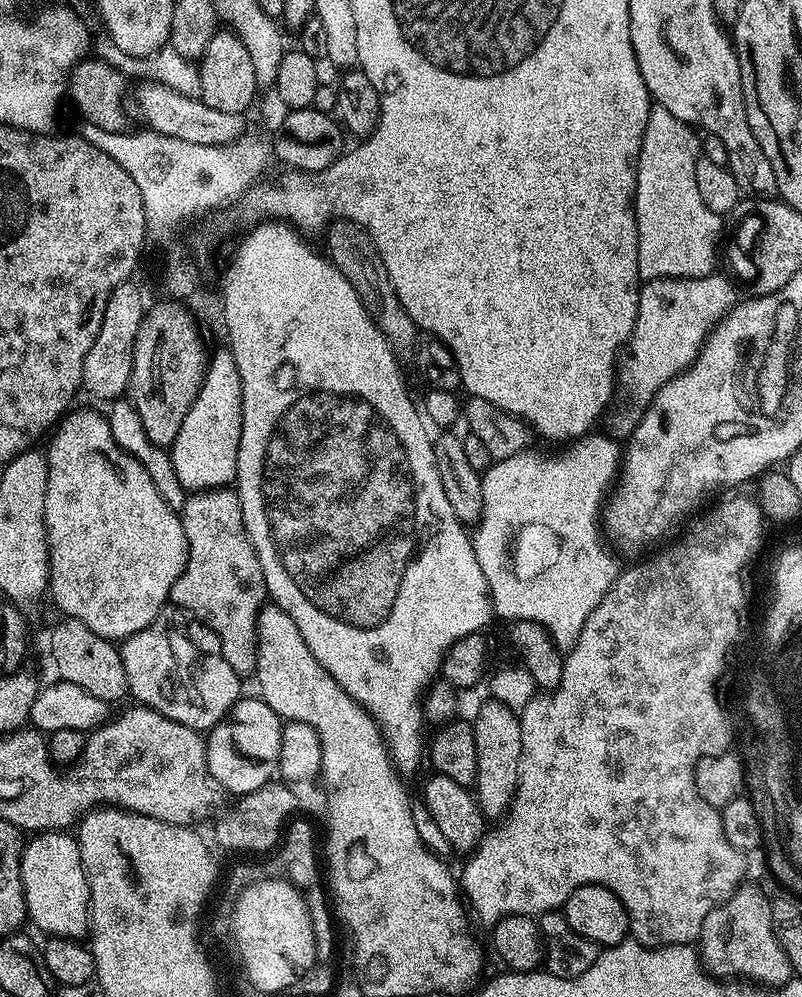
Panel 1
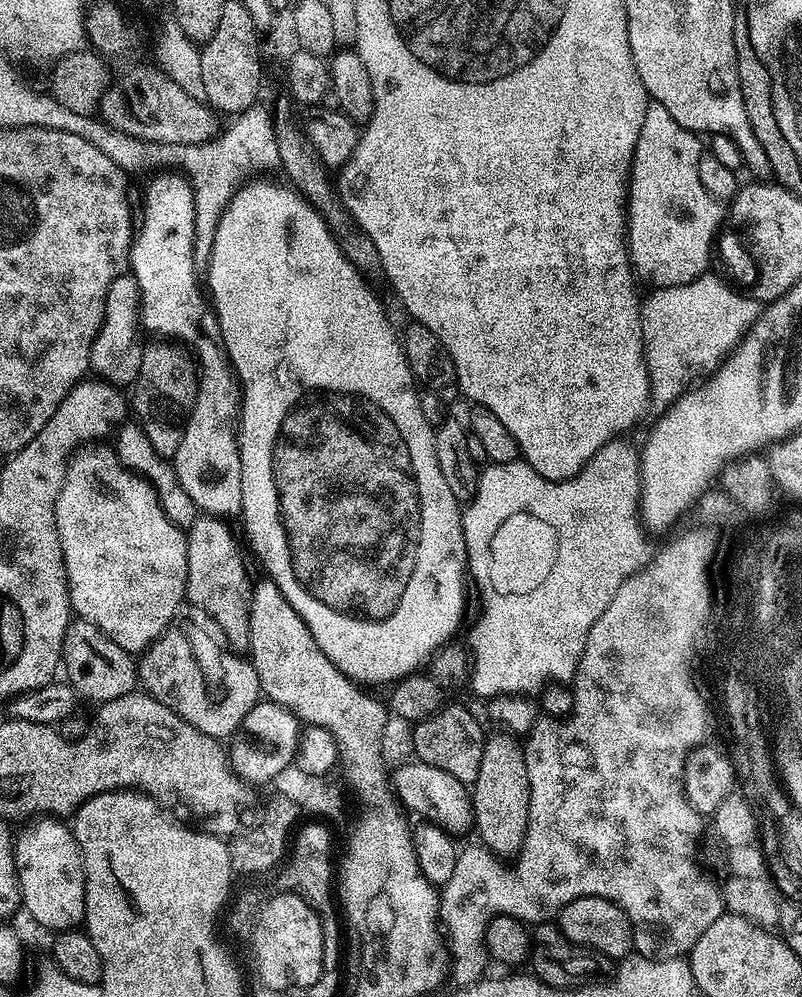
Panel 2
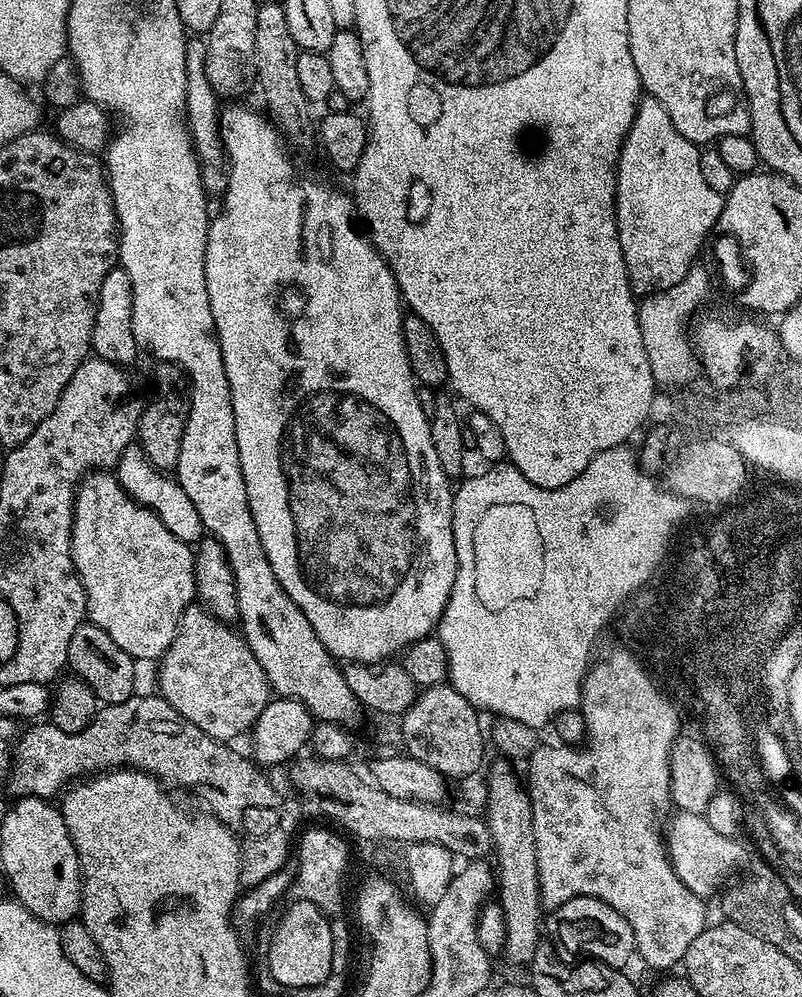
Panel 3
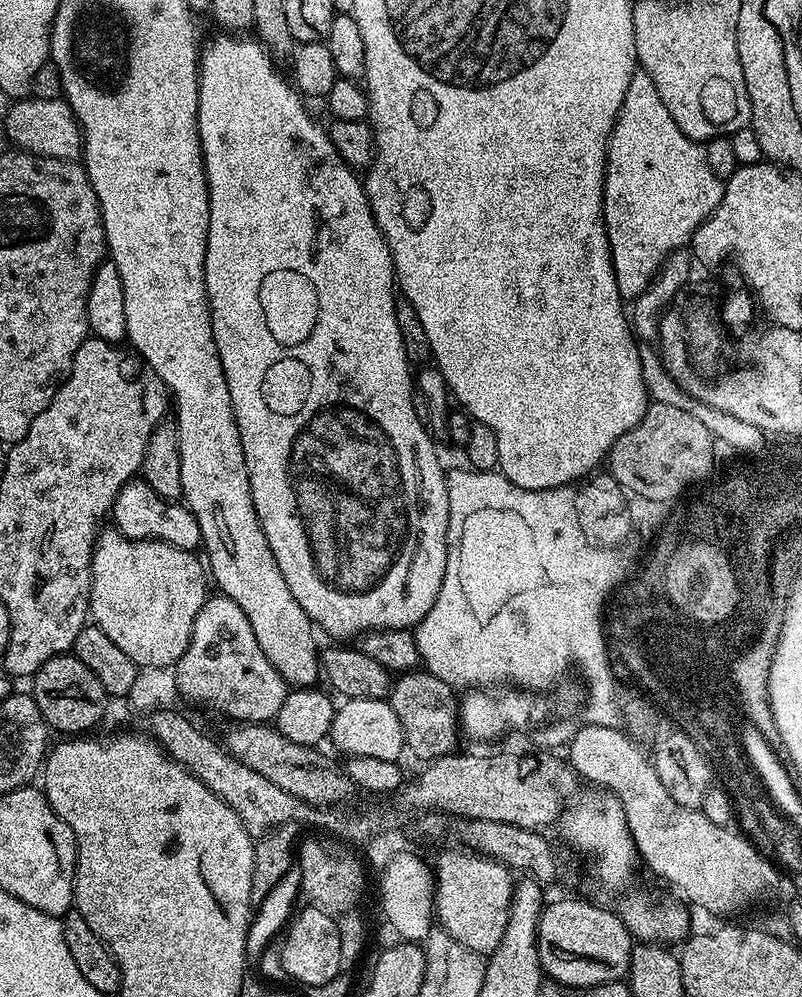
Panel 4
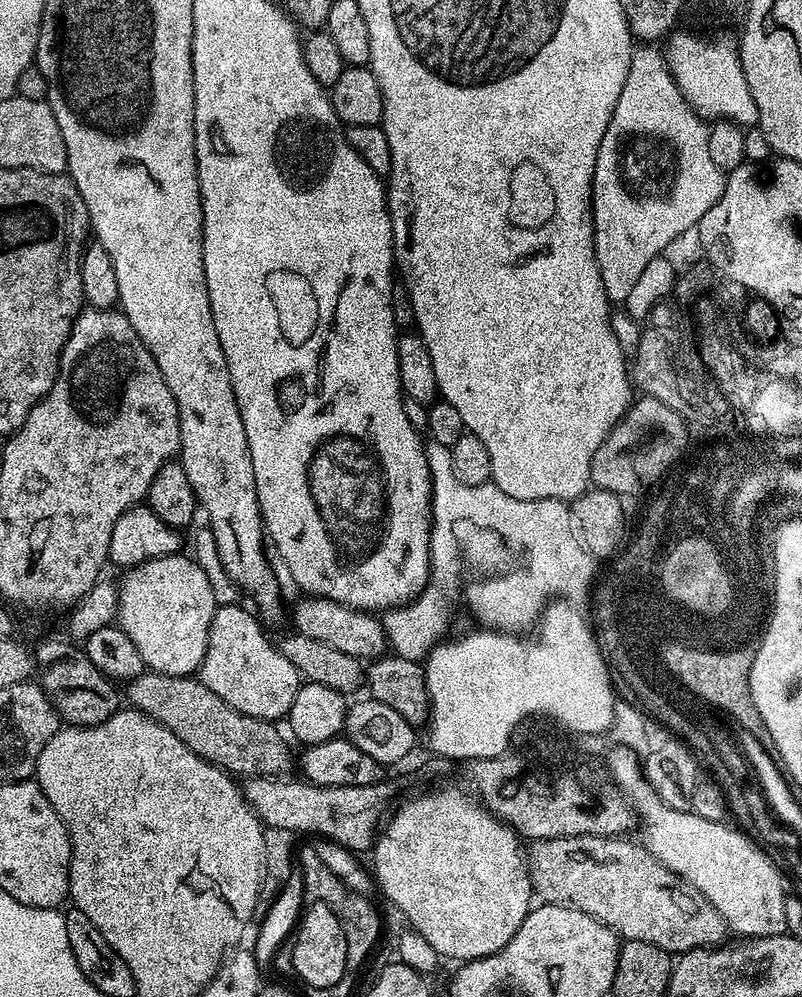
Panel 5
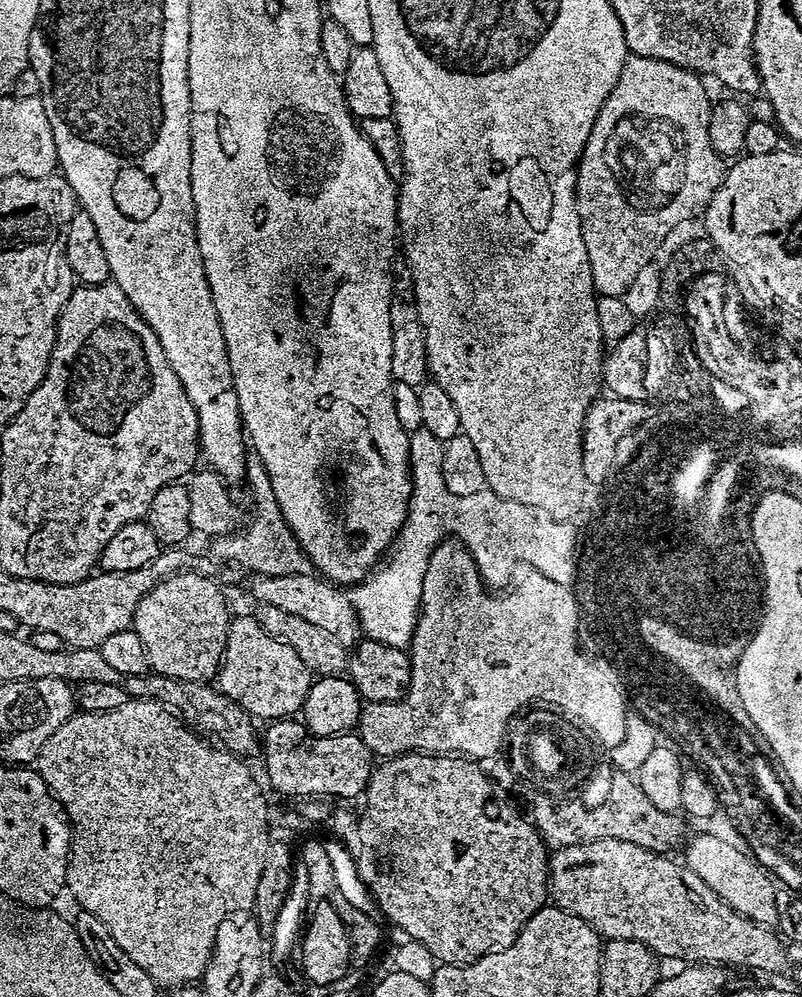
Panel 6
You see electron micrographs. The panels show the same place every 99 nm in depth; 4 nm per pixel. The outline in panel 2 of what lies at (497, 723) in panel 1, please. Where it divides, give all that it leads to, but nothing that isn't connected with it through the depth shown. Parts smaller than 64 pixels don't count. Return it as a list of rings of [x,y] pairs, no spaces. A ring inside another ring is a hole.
[[[507,730],[496,731],[500,732],[493,736],[491,733],[484,741],[482,766],[470,791],[474,832],[475,835],[480,835],[479,843],[504,858],[508,853],[515,853],[524,841],[524,834],[528,829],[530,782],[526,774],[523,743]]]

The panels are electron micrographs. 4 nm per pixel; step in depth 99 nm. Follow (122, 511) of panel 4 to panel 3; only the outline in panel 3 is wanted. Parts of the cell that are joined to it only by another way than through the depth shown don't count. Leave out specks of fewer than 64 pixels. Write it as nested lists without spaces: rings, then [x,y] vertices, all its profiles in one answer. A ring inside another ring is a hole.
[[[133,442],[128,449],[120,453],[118,462],[114,465],[116,481],[122,486],[122,490],[129,499],[136,501],[143,508],[150,509],[155,516],[184,544],[195,545],[205,535],[204,523],[194,506],[190,502],[186,490],[182,490],[179,480],[173,478],[169,473],[158,471],[146,458],[146,454],[140,449],[139,443]]]

